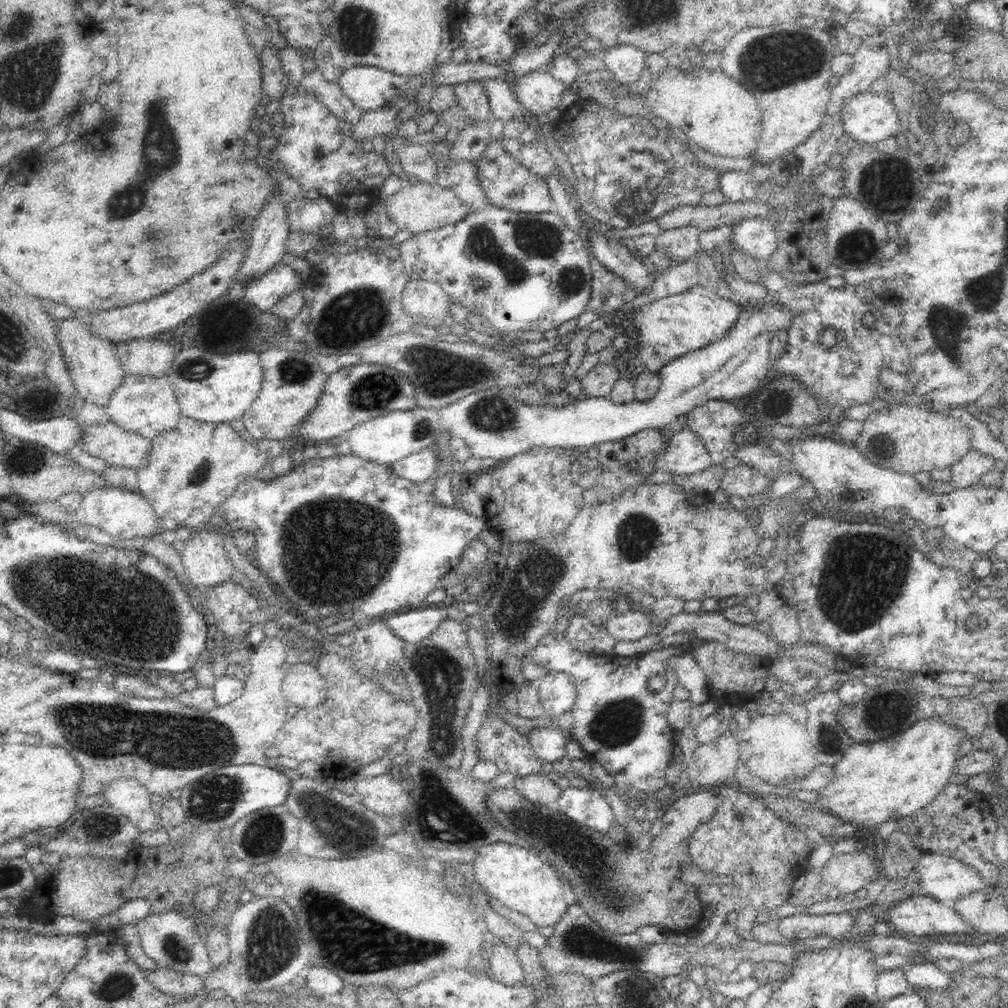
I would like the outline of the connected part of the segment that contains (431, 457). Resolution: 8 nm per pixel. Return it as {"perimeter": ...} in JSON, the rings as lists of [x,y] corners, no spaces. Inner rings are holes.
{"perimeter":[[[436,448],[424,449],[411,454],[390,466],[391,473],[427,488],[439,463]]]}

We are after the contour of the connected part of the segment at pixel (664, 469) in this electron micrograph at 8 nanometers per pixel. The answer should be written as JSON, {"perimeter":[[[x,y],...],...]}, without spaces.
{"perimeter":[[[683,428],[672,431],[671,441],[664,454],[656,455],[653,461],[659,478],[673,474],[696,474],[712,467],[710,453],[695,432]]]}

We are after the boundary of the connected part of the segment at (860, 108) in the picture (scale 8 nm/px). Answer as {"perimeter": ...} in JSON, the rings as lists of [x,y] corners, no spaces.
{"perimeter":[[[871,90],[856,93],[842,106],[844,135],[852,142],[876,146],[886,136],[902,140],[900,124],[890,95],[877,95]]]}

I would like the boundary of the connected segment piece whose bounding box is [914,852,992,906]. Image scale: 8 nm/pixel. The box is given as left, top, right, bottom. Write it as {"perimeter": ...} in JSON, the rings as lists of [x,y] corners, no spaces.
{"perimeter":[[[922,852],[914,869],[922,882],[922,895],[949,906],[971,892],[992,889],[976,870],[954,857]]]}

